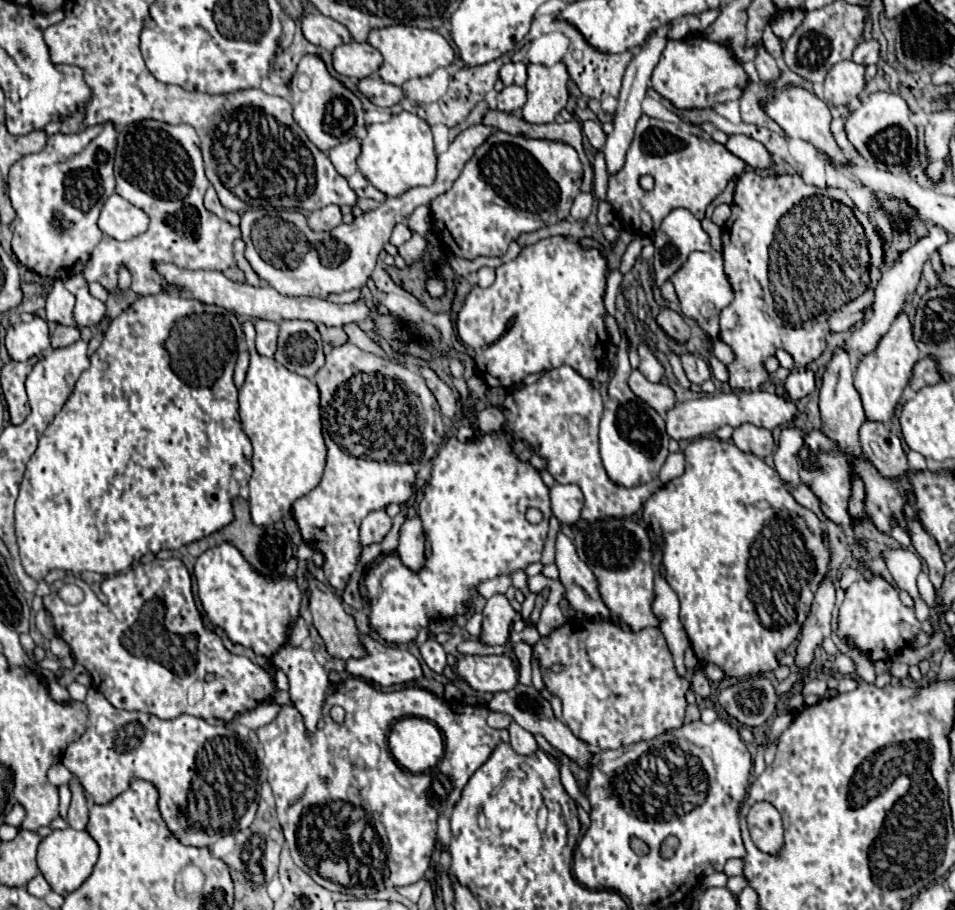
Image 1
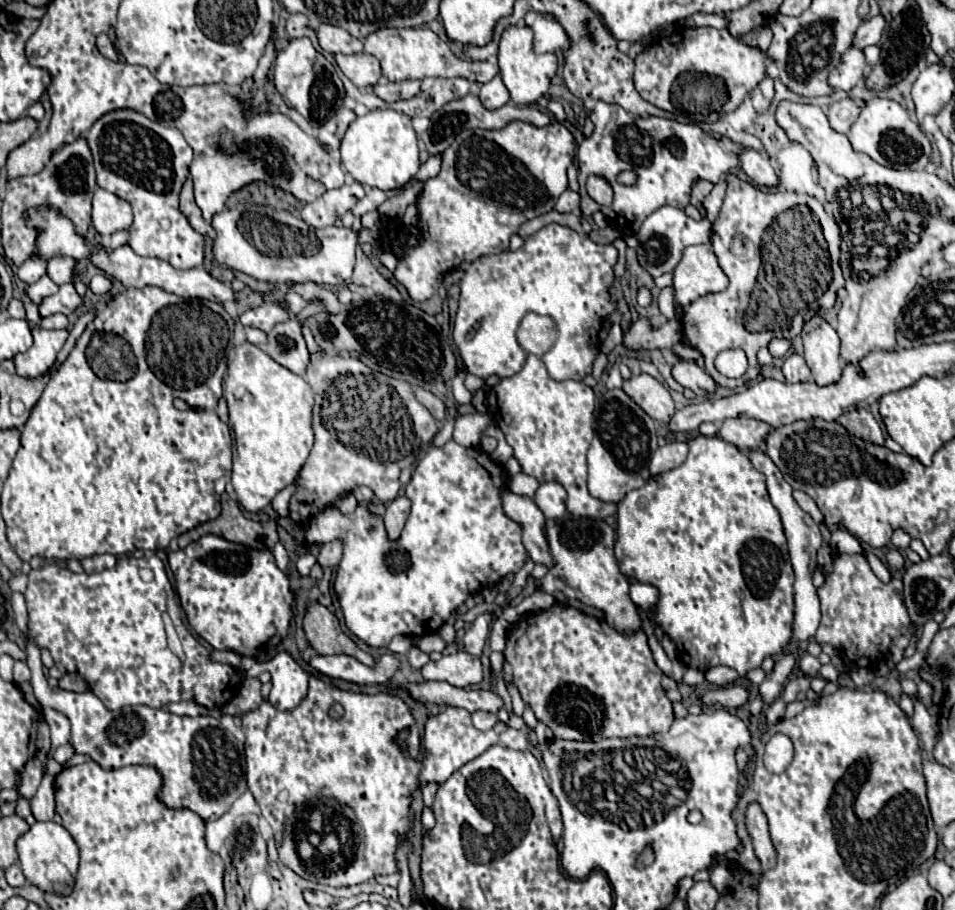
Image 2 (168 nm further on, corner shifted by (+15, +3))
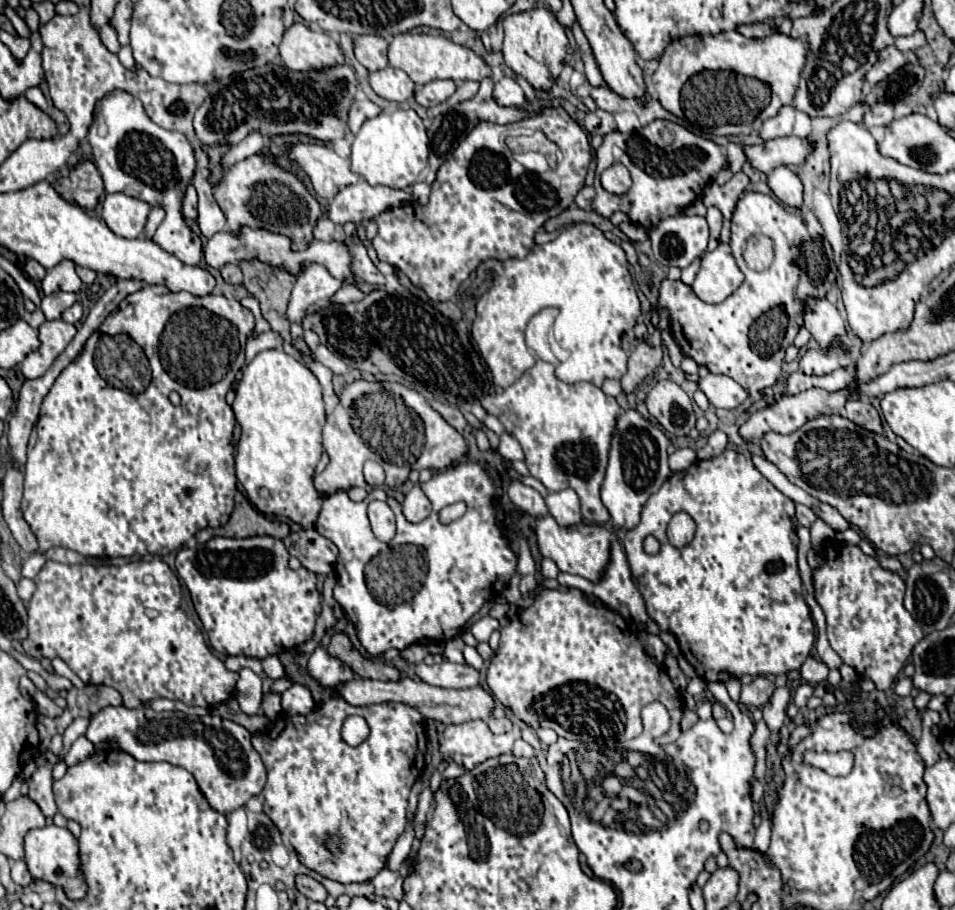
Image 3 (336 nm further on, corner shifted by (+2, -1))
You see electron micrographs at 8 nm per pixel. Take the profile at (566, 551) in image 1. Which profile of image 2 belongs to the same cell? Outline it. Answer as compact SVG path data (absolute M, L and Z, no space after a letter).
M511 489L503 491L503 513L521 525L523 529L523 545L527 547L529 557L535 563L553 565L549 557L549 545L545 545L545 533L541 533L541 525L545 525L545 517L535 501L527 495L517 495Z

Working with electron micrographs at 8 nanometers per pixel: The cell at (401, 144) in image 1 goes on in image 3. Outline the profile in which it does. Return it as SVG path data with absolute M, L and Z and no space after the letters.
M398 109L392 115L380 113L374 119L366 119L360 131L354 135L352 145L352 171L362 175L370 185L386 185L392 189L406 189L418 181L418 175L428 165L428 135L422 119L416 115L414 109Z

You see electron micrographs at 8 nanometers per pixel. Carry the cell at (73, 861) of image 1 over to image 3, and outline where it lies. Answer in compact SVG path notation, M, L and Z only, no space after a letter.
M46 825L42 829L32 829L26 839L26 865L34 879L46 881L50 885L64 885L68 877L82 877L80 861L78 861L78 841L66 827Z

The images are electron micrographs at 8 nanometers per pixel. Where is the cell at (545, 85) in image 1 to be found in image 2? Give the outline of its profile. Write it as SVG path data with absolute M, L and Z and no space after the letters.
M511 25L511 27L507 27L503 31L503 35L501 35L497 57L499 57L499 73L501 73L501 79L503 79L503 83L507 87L507 91L511 93L511 101L515 101L517 105L531 105L541 95L547 93L547 89L551 85L551 75L557 71L557 55L555 53L537 55L533 51L533 29L531 27L527 27L527 25Z

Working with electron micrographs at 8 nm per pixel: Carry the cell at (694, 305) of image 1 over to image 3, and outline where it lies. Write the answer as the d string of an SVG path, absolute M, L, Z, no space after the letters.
M720 243L714 251L702 255L692 289L704 303L722 303L742 285L742 281L744 275L730 253L730 245Z

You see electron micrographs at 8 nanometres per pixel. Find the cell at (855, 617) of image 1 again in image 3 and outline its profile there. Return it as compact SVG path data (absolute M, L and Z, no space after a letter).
M826 547L824 567L814 571L816 601L826 613L828 641L844 663L854 667L858 675L876 683L876 689L888 691L898 671L904 667L914 645L924 633L904 607L906 585L900 575L878 565L874 557L862 553L860 547Z

